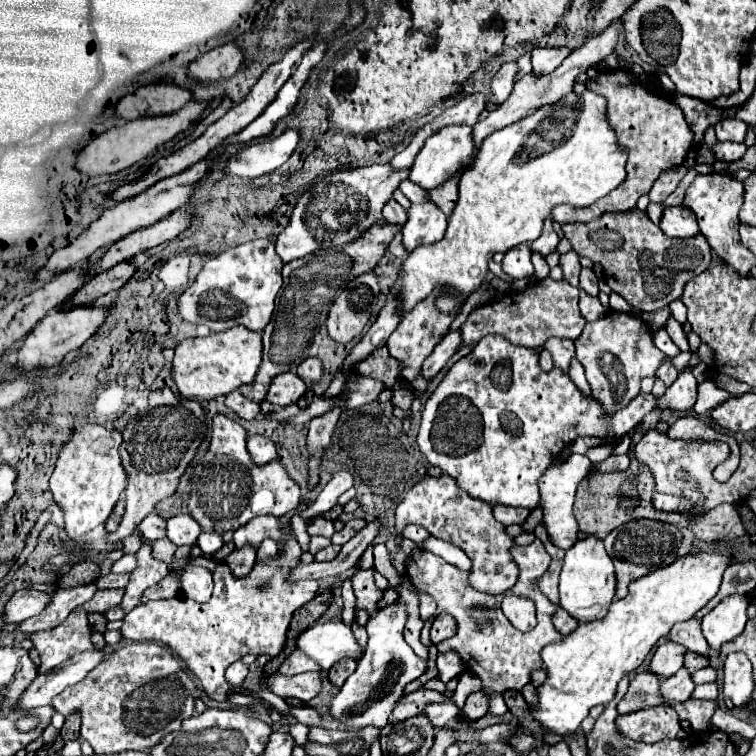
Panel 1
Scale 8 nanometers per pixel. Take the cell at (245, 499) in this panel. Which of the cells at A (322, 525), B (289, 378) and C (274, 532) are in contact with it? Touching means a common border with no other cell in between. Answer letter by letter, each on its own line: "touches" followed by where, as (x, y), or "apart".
A: apart
B: apart
C: touches (258, 516)

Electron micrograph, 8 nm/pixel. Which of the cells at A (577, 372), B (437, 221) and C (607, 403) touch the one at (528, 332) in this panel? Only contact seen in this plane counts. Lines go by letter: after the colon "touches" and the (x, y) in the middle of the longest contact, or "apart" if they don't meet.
A: apart
B: apart
C: touches (582, 331)

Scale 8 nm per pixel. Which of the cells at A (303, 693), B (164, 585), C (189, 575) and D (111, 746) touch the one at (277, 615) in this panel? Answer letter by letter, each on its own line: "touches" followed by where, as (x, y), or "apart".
A: touches (273, 692)
B: touches (159, 599)
C: touches (197, 600)
D: touches (172, 652)

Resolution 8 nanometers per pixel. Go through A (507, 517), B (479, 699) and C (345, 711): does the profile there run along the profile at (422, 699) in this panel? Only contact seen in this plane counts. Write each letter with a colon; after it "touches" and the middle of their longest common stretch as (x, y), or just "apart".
A: apart
B: apart
C: touches (394, 706)

